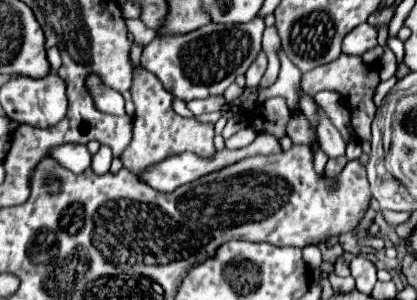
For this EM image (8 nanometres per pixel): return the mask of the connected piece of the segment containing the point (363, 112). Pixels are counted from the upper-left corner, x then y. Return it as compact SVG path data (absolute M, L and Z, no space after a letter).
M342 53L332 63L326 63L324 67L316 67L310 73L304 73L300 85L310 95L316 95L318 91L334 91L334 93L342 95L342 99L350 111L350 117L352 117L354 135L358 137L358 141L370 141L370 125L372 125L374 113L376 113L376 107L372 103L372 95L374 95L378 83L380 83L380 73L372 71L370 65L366 65L362 61L362 57Z

